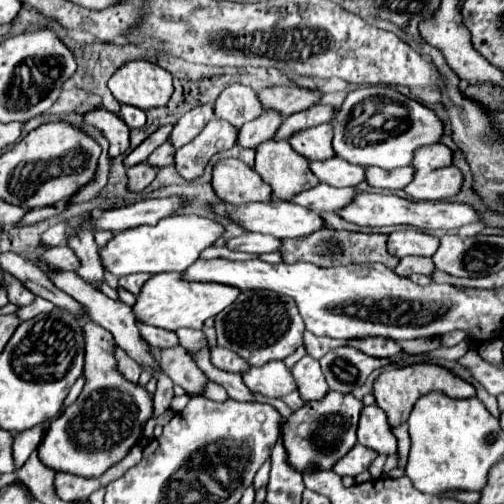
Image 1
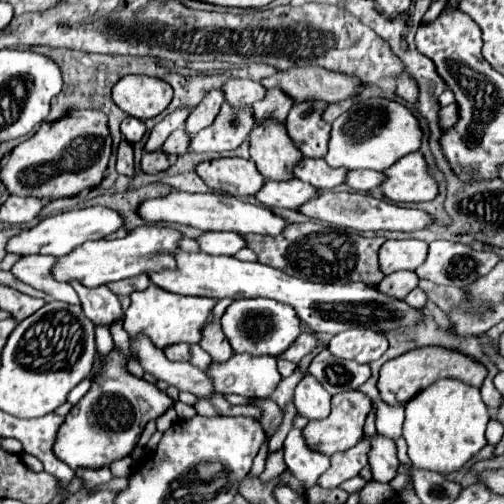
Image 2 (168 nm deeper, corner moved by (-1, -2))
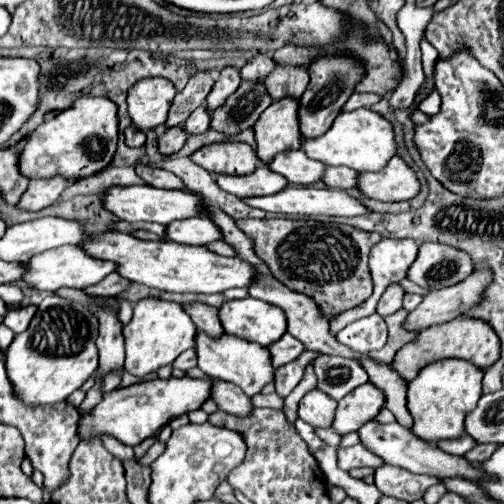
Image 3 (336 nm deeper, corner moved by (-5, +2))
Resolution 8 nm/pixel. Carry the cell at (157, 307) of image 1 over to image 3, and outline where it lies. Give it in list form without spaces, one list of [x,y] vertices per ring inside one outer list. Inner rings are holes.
[[[145,298],[135,304],[133,320],[123,328],[125,338],[125,372],[133,376],[147,376],[157,372],[161,366],[173,364],[173,360],[185,352],[187,348],[195,346],[197,328],[193,326],[191,318],[183,310],[181,304],[165,302],[157,298]]]

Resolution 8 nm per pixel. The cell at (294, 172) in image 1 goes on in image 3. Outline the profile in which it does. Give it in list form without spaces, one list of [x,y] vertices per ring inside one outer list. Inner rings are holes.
[[[281,98],[273,102],[255,122],[255,140],[257,140],[257,156],[263,164],[273,160],[277,152],[299,150],[303,136],[299,132],[297,120],[299,100]]]

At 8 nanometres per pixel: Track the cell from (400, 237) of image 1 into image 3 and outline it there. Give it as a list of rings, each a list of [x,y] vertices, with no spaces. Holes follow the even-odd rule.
[[[383,238],[381,242],[377,242],[369,254],[369,270],[371,270],[373,284],[375,284],[371,298],[365,304],[361,304],[359,308],[353,308],[353,310],[341,314],[339,320],[331,320],[331,332],[337,334],[343,326],[351,324],[353,320],[373,314],[385,288],[389,284],[395,284],[405,278],[409,266],[417,258],[417,252],[419,252],[419,244],[409,238],[405,238],[405,240]]]

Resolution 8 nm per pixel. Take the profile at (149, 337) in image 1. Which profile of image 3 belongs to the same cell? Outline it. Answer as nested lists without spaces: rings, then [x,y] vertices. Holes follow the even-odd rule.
[[[191,348],[191,350],[185,350],[175,362],[173,362],[173,368],[179,368],[179,370],[183,370],[183,372],[187,372],[187,370],[191,370],[191,368],[195,368],[197,366],[197,354],[195,354],[195,350]]]

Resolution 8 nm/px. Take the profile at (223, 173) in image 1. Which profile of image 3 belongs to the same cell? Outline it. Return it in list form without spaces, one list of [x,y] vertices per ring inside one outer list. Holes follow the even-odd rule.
[[[213,142],[189,156],[211,174],[251,174],[257,168],[257,154],[245,142]]]

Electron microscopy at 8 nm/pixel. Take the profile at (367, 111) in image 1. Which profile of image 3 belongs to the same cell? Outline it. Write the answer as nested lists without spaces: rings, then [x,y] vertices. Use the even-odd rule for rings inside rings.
[[[357,108],[353,112],[341,112],[323,136],[305,138],[301,150],[309,158],[319,160],[327,166],[347,166],[357,172],[367,172],[385,168],[385,164],[395,156],[397,146],[393,140],[393,126],[383,116],[375,114],[369,108]]]

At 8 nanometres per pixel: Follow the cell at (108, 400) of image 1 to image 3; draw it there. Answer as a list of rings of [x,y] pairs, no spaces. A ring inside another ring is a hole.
[[[189,376],[169,378],[169,380],[147,380],[135,386],[119,388],[103,394],[103,400],[91,410],[91,414],[81,416],[79,436],[101,436],[111,434],[127,446],[141,444],[145,438],[157,436],[157,432],[181,414],[189,414],[203,406],[211,392],[211,380],[195,380]]]

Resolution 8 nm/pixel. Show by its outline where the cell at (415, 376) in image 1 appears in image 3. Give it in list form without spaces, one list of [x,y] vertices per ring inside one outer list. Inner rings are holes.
[[[459,316],[459,318],[451,320],[451,322],[445,322],[445,324],[439,324],[439,326],[429,326],[425,330],[421,330],[419,336],[413,342],[405,344],[397,352],[391,366],[409,382],[411,378],[417,376],[417,372],[423,366],[427,366],[427,364],[431,364],[435,360],[455,356],[455,358],[469,360],[475,366],[485,370],[487,366],[491,366],[499,358],[499,354],[501,354],[501,342],[499,342],[499,336],[493,332],[489,322],[479,320],[479,318],[471,318],[471,316]]]

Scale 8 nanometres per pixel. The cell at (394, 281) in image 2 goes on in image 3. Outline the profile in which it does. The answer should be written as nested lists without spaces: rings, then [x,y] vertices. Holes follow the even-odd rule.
[[[391,284],[391,286],[383,292],[383,296],[381,296],[379,304],[377,304],[377,314],[385,318],[385,316],[389,316],[389,314],[397,312],[397,310],[401,308],[403,294],[405,294],[405,292],[403,292],[403,288],[401,288],[401,286]]]

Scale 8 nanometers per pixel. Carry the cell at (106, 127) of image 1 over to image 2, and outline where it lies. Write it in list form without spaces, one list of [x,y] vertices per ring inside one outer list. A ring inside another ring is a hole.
[[[121,140],[121,144],[119,144],[115,168],[119,174],[133,176],[133,144],[129,144],[127,140]]]

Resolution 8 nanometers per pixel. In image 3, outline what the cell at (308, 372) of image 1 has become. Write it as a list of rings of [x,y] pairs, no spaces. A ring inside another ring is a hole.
[[[311,390],[299,404],[299,418],[313,428],[331,428],[337,402],[321,390]]]

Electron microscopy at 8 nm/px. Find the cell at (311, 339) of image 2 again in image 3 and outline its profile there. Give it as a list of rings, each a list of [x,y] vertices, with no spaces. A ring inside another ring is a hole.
[[[285,332],[285,336],[281,336],[281,340],[277,340],[277,342],[273,342],[269,346],[273,368],[279,368],[279,366],[283,366],[287,362],[293,362],[297,356],[303,354],[303,350],[305,348],[301,346],[301,342],[297,342],[293,336],[289,336]]]

